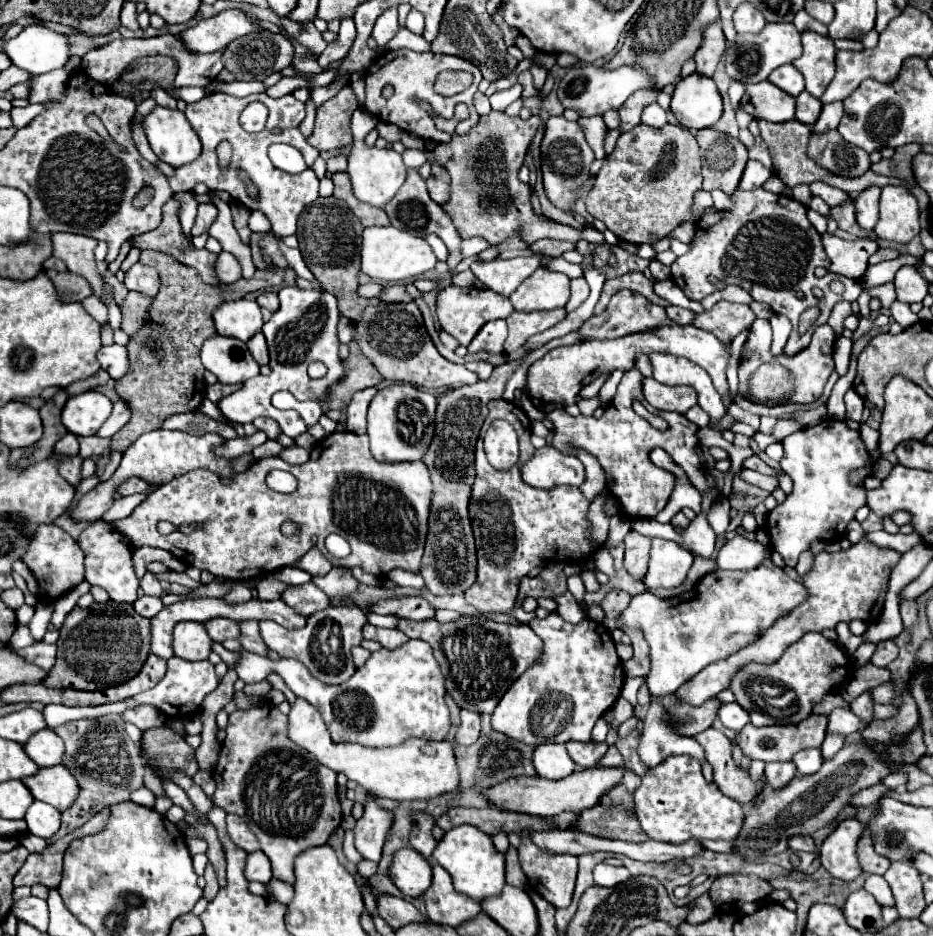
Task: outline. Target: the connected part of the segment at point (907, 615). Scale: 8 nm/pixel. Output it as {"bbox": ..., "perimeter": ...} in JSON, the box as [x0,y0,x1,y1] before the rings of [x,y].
{"bbox":[900,601,916,627],"perimeter":[[[902,601],[900,613],[902,613],[904,627],[912,627],[916,623],[916,601]]]}

